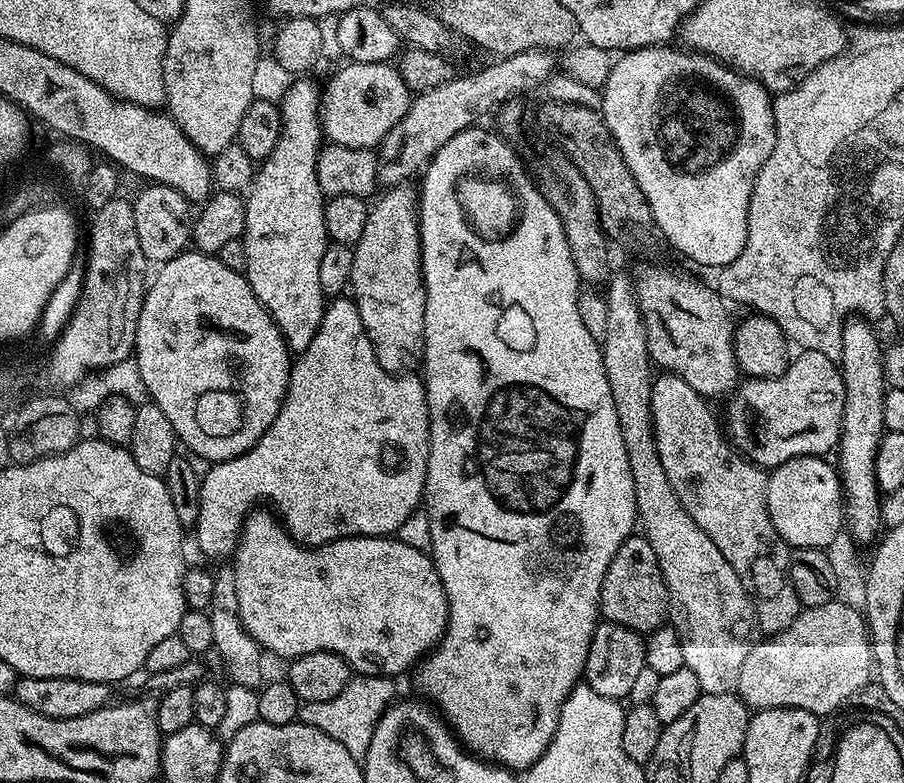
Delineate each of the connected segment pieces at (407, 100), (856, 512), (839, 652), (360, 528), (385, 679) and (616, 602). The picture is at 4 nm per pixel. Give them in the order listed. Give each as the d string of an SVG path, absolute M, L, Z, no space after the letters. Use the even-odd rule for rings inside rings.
M345 63L345 68L340 68L328 80L324 92L322 88L322 103L320 106L320 123L322 132L331 143L338 146L350 146L351 148L375 149L379 146L386 134L398 126L398 122L406 114L406 110L412 105L413 93L409 92L406 82L402 78L399 67L387 64L354 64Z
M852 318L847 321L842 330L842 350L844 353L840 355L838 361L840 365L840 373L844 379L844 389L846 390L846 406L844 407L844 414L842 416L842 430L840 431L840 443L838 445L838 453L840 452L840 464L838 463L838 471L840 474L840 482L844 489L844 503L846 505L846 528L851 533L852 539L857 545L863 546L863 544L871 545L873 541L877 539L878 533L882 528L882 521L880 518L880 506L882 503L882 493L880 487L876 484L876 455L878 454L878 446L880 445L880 439L884 437L886 431L884 426L884 393L886 391L886 381L884 379L884 357L882 355L882 347L880 348L880 340L876 337L876 332L871 323L863 318Z
M840 600L804 608L786 630L753 643L735 691L749 709L801 708L827 718L851 701L874 676L872 642L866 617Z
M336 298L325 307L324 317L318 326L318 334L314 334L314 342L306 346L306 350L299 353L298 359L292 365L292 374L288 377L288 395L280 407L278 418L274 418L272 425L262 434L262 438L250 450L229 460L213 463L208 473L203 473L200 481L200 509L194 525L196 544L212 560L220 560L223 556L231 557L240 543L240 533L244 527L244 517L253 511L263 500L269 500L271 507L278 513L288 533L296 539L297 544L305 546L319 546L329 544L342 538L351 536L392 536L396 534L412 512L421 507L420 499L425 499L426 470L428 469L428 455L430 454L430 426L428 425L428 399L424 393L424 382L419 375L393 374L379 365L375 357L375 350L371 346L364 332L359 310L352 298Z
M353 675L342 688L342 693L336 695L330 702L303 703L297 719L303 724L313 725L330 738L334 738L336 742L340 742L356 759L363 759L369 750L381 714L395 699L393 697L396 692L395 684L395 679L389 676Z
M643 535L629 536L606 570L606 578L600 587L598 612L609 624L621 624L630 630L647 634L661 627L668 620L668 591L658 558Z

